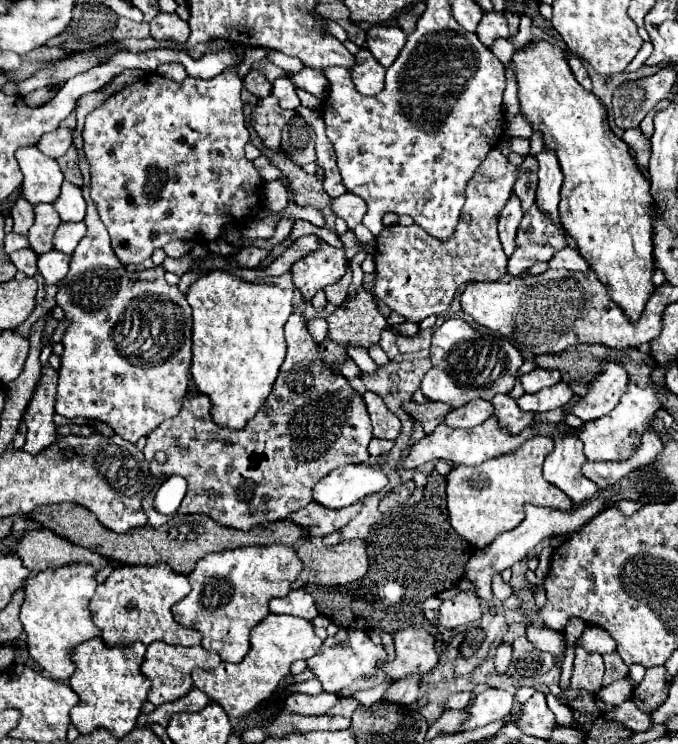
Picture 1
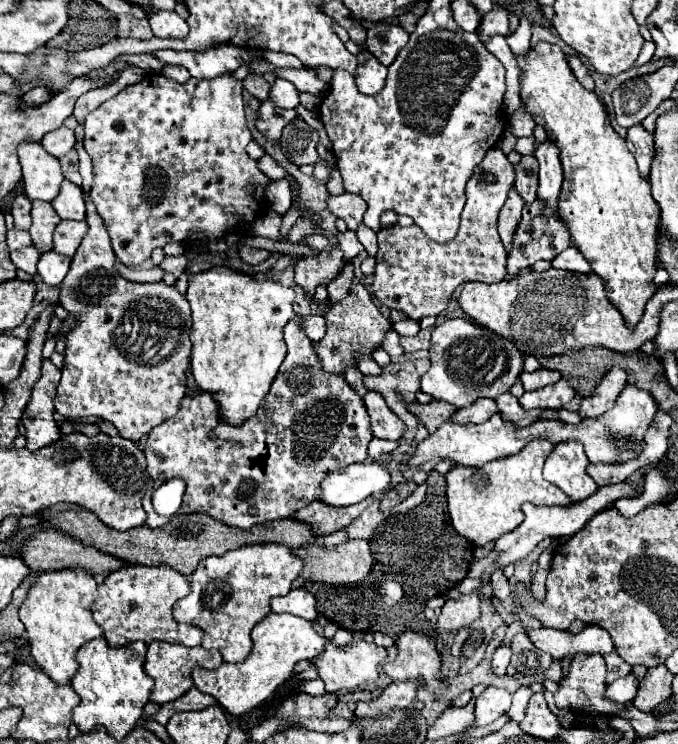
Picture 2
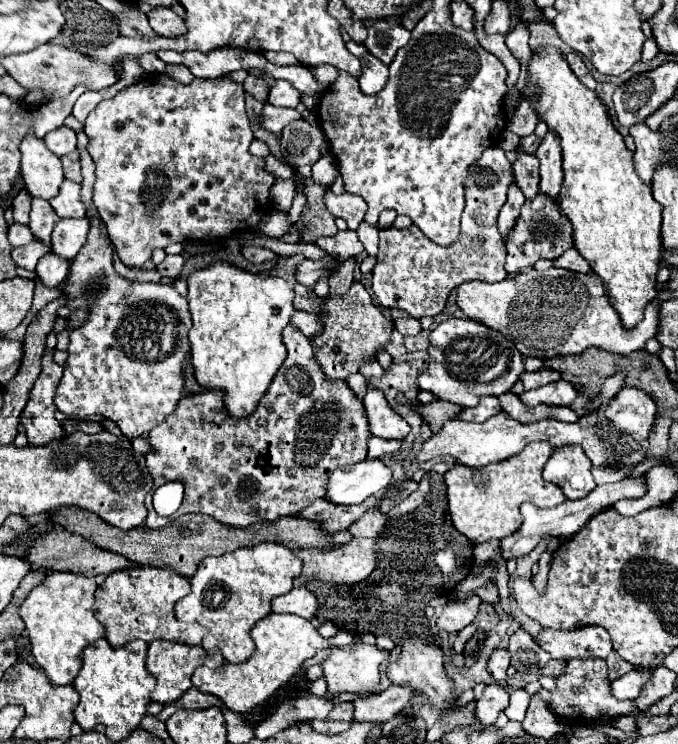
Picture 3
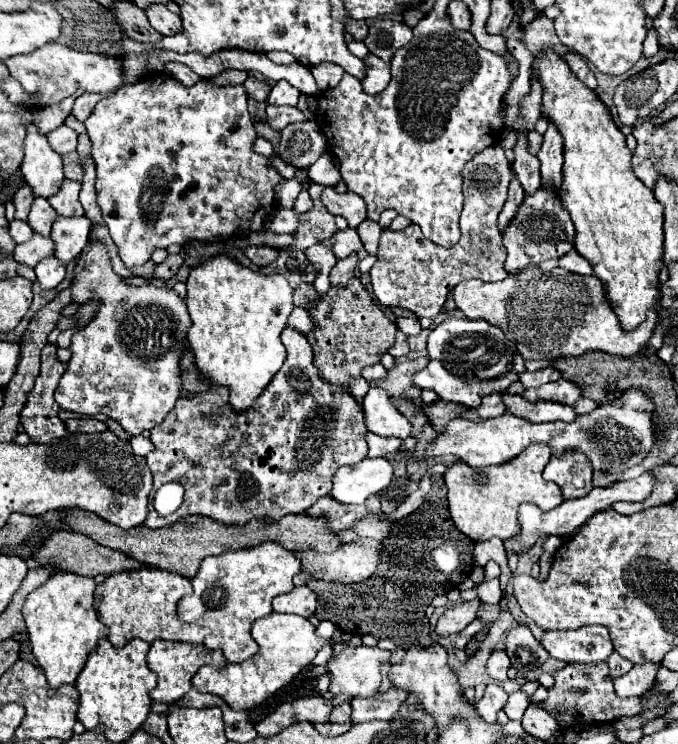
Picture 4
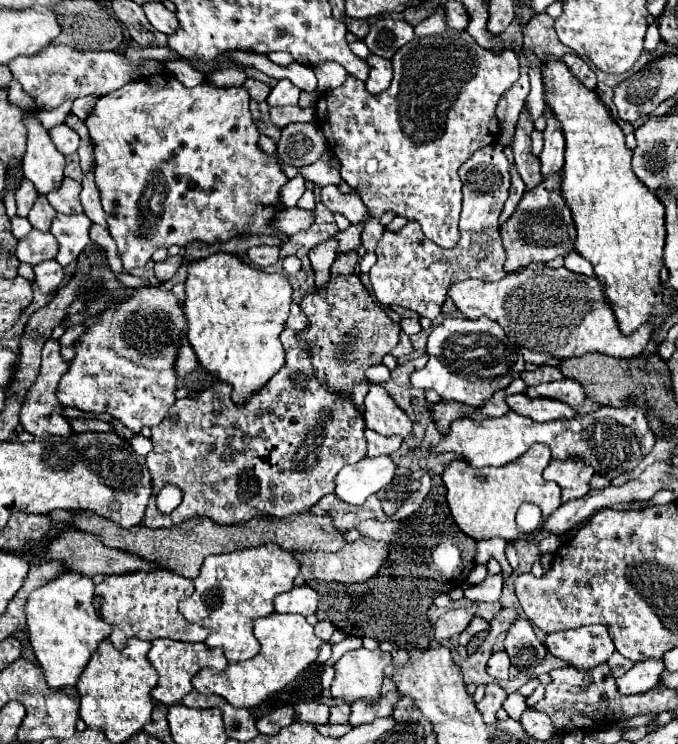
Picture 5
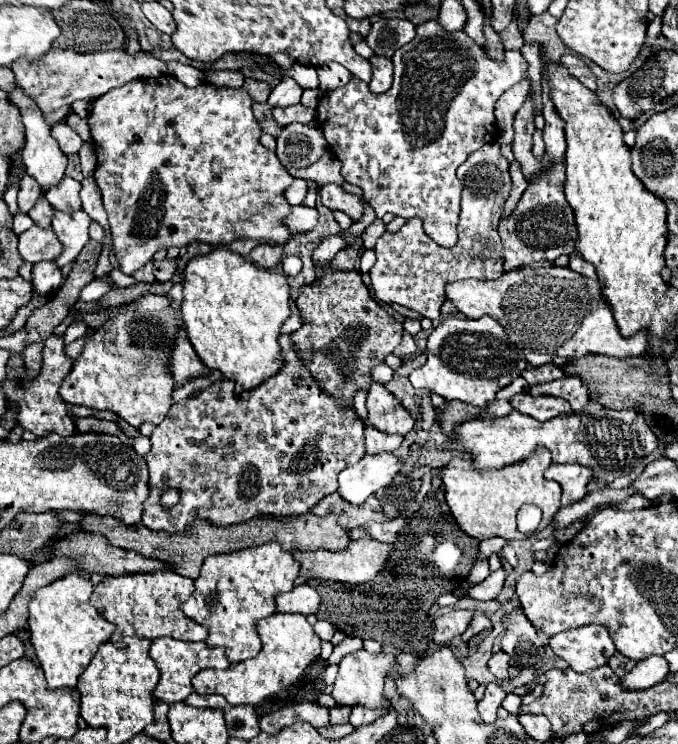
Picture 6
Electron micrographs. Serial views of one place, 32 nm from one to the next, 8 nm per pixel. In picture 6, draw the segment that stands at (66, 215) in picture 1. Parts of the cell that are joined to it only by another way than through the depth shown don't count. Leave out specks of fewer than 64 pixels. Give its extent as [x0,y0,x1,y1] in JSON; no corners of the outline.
[46,176,82,212]

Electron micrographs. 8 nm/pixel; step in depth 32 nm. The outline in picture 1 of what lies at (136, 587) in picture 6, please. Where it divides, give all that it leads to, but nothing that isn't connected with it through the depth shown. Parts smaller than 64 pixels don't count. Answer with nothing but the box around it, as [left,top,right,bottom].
[90,564,200,646]

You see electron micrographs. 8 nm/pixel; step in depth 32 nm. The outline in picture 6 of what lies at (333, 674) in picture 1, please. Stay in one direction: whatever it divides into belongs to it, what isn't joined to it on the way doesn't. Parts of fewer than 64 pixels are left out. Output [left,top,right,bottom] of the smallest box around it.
[332,648,394,708]

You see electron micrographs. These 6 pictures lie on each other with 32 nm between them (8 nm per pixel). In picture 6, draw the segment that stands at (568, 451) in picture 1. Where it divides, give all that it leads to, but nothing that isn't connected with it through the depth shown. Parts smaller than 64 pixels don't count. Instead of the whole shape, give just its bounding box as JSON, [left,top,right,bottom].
[544,464,592,506]

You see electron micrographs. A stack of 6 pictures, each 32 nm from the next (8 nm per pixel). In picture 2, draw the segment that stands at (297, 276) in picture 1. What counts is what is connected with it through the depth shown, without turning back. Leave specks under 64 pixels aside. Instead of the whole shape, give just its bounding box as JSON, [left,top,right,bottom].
[294,248,346,296]

